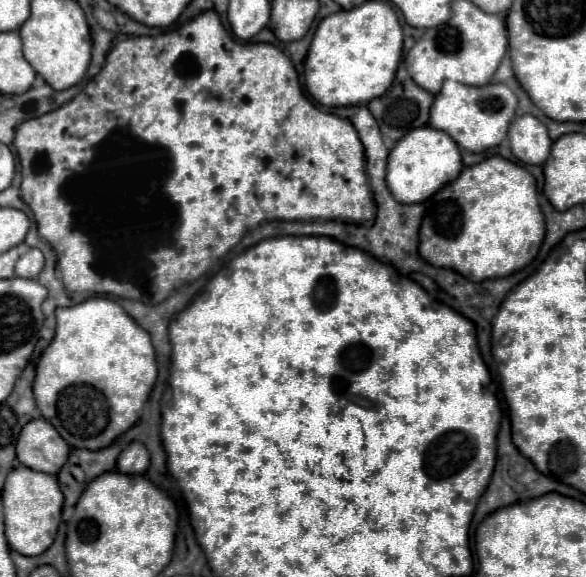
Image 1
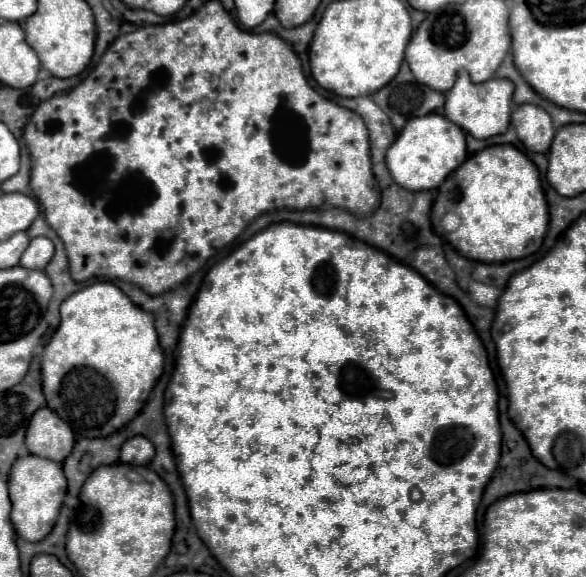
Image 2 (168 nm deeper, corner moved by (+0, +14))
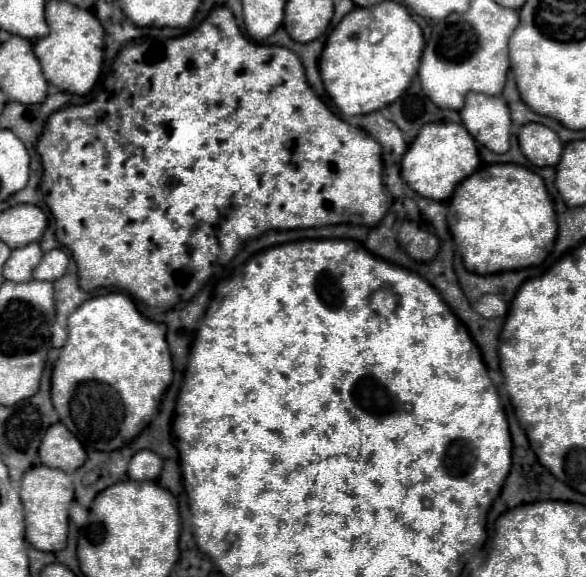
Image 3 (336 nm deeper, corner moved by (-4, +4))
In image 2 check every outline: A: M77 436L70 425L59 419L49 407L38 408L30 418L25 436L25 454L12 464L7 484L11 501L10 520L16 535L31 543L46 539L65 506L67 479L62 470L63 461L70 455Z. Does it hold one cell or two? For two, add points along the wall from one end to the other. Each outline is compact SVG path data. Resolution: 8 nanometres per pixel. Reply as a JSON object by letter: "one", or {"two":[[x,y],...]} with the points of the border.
{"A":{"two":[[25,452],[52,459],[60,464]]}}

